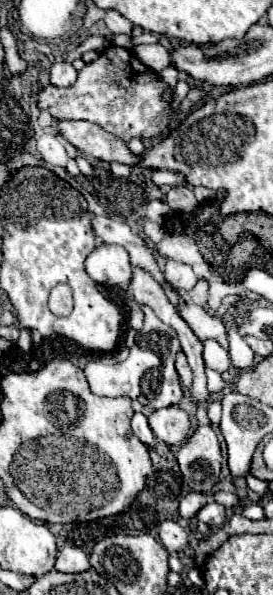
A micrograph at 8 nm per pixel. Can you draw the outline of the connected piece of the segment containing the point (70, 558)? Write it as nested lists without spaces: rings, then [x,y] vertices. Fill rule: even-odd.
[[[65,545],[55,561],[55,569],[61,573],[83,573],[89,571],[89,557],[75,545]]]

